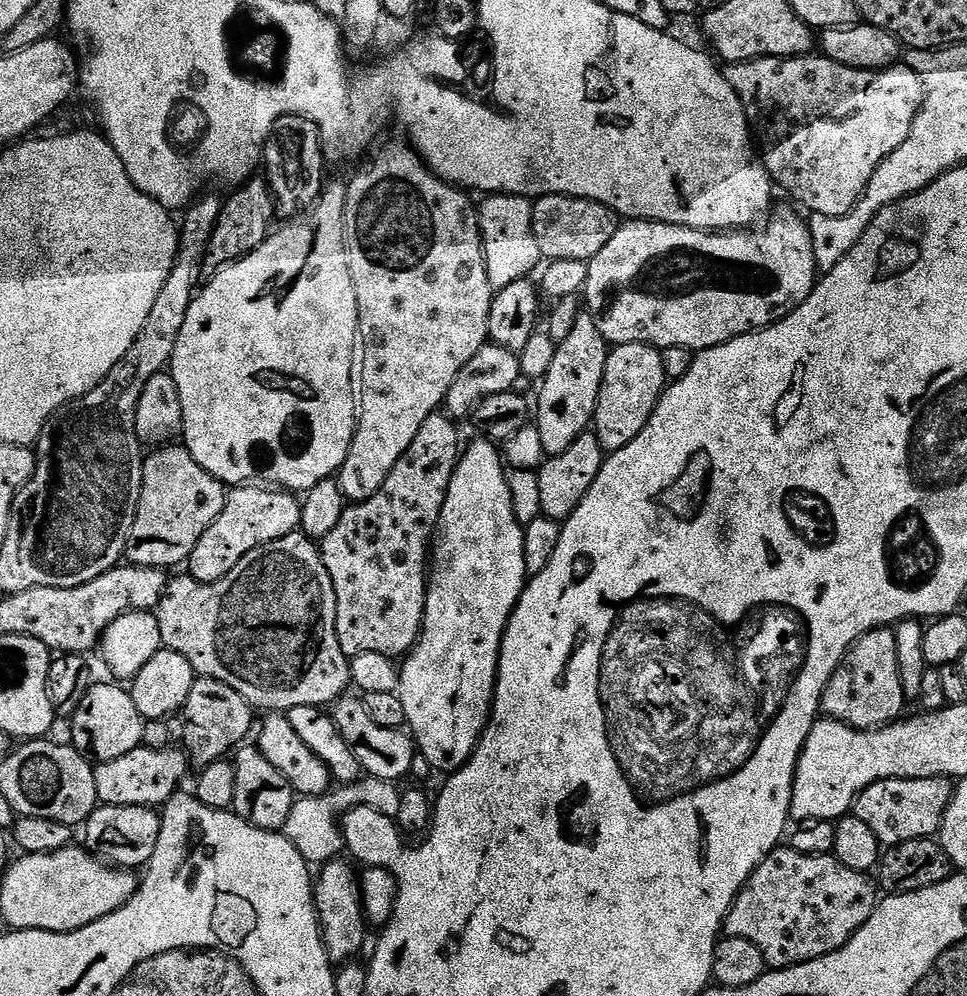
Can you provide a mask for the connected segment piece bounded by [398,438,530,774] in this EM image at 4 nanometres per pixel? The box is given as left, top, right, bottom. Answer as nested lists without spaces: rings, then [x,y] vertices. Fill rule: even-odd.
[[[479,439],[463,449],[450,478],[446,502],[442,502],[436,534],[430,545],[424,626],[416,647],[403,657],[398,668],[398,695],[406,709],[410,735],[418,752],[426,756],[433,769],[440,771],[441,768],[444,774],[455,772],[472,757],[488,724],[504,631],[530,579],[524,561],[525,525],[520,524],[514,514],[506,461],[493,441]]]

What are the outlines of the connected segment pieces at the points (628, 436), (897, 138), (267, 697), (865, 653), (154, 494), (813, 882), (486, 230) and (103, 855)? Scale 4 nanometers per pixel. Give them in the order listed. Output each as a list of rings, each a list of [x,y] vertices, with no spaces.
[[[618,344],[609,351],[602,386],[598,390],[598,406],[594,431],[605,453],[611,454],[630,446],[650,422],[666,387],[661,349],[650,344]]]
[[[823,54],[790,56],[787,58],[783,56],[763,56],[742,64],[728,64],[726,75],[730,86],[734,86],[742,106],[747,111],[748,122],[754,129],[755,135],[757,137],[764,136],[765,144],[764,148],[762,144],[762,159],[769,176],[772,178],[773,185],[777,189],[785,188],[798,203],[805,204],[808,207],[807,211],[809,213],[817,212],[818,214],[841,216],[849,212],[854,206],[854,202],[858,202],[862,198],[870,178],[874,178],[874,170],[878,170],[878,166],[886,157],[894,154],[894,150],[898,150],[898,146],[902,146],[902,142],[906,142],[906,138],[910,134],[910,126],[914,126],[914,118],[918,118],[920,108],[924,105],[922,78],[913,68],[907,66],[893,66],[871,72],[870,70],[858,70],[850,66],[842,66]]]
[[[299,531],[291,532],[286,538],[278,538],[258,550],[250,550],[230,574],[226,574],[218,582],[203,584],[198,582],[191,574],[176,576],[167,581],[164,585],[164,593],[159,604],[154,609],[154,615],[158,622],[161,645],[186,658],[190,666],[195,670],[197,677],[210,680],[221,680],[229,684],[242,698],[246,698],[253,709],[268,708],[272,714],[286,714],[294,706],[321,706],[333,705],[349,691],[352,681],[352,665],[350,658],[342,650],[336,633],[336,595],[334,594],[334,582],[330,582],[330,574],[326,570],[324,560],[320,557],[320,549],[308,536]]]
[[[891,627],[870,630],[852,643],[844,655],[844,660],[834,670],[820,699],[820,706],[827,719],[848,724],[851,728],[882,728],[885,724],[901,719],[903,712],[900,711],[906,707],[906,701],[902,690],[902,678],[898,674],[898,642]]]
[[[172,442],[149,451],[144,458],[140,501],[128,539],[127,563],[161,570],[183,565],[214,518],[222,514],[225,495],[225,485],[202,470],[188,448]]]
[[[781,846],[756,867],[754,874],[744,884],[724,918],[723,931],[727,935],[754,942],[754,946],[762,950],[765,965],[769,969],[789,968],[822,958],[850,942],[855,932],[874,914],[878,903],[876,892],[877,881],[869,873],[850,870],[831,854],[807,856],[794,851],[791,846]]]
[[[492,194],[479,201],[480,233],[484,243],[486,270],[493,289],[510,286],[510,282],[523,280],[533,275],[542,257],[532,229],[533,201],[527,196]]]
[[[100,804],[82,825],[83,847],[113,868],[143,869],[154,854],[154,846],[158,846],[160,817],[161,813],[157,809],[146,806]]]

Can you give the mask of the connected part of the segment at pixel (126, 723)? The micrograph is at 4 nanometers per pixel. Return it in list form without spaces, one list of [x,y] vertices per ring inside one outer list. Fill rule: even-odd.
[[[96,682],[82,698],[76,713],[70,717],[70,744],[89,762],[114,762],[114,758],[122,758],[122,754],[130,754],[130,750],[144,744],[145,723],[144,717],[138,714],[138,706],[134,706],[134,698],[127,687],[119,688],[116,684]]]

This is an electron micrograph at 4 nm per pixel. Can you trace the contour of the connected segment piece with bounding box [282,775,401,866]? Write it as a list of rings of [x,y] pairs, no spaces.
[[[367,775],[361,777],[355,784],[341,785],[323,796],[299,797],[290,810],[290,817],[282,834],[310,866],[327,864],[337,859],[345,849],[344,836],[340,830],[340,821],[345,813],[358,805],[366,805],[394,818],[401,801],[400,793],[399,787],[393,781]]]

